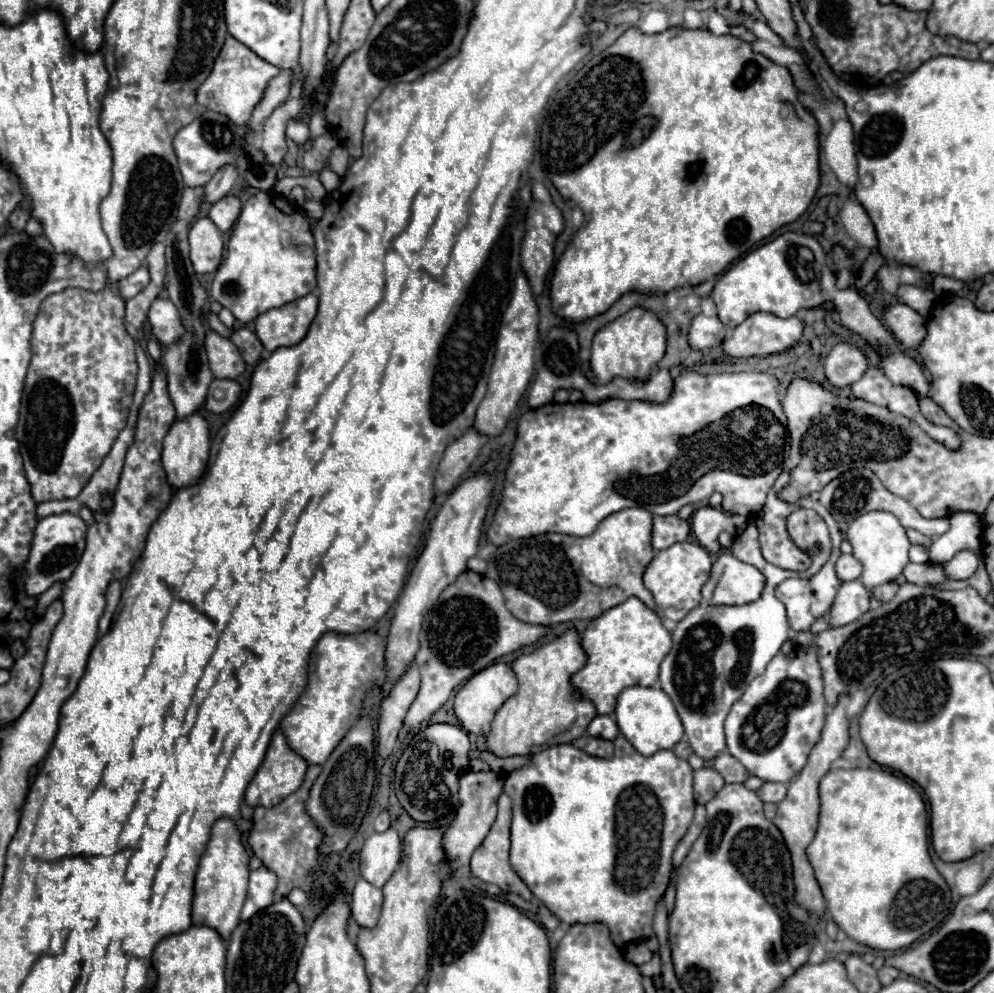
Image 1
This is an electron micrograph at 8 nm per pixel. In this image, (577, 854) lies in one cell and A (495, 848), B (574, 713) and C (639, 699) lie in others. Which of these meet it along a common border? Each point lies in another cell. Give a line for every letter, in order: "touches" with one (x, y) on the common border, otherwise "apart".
A: touches (509, 848)
B: touches (548, 746)
C: touches (639, 751)

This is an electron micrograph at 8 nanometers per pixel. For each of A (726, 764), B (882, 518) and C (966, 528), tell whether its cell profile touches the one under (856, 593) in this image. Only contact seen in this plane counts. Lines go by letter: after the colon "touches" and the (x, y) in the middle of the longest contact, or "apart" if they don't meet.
A: apart
B: touches (865, 586)
C: apart

